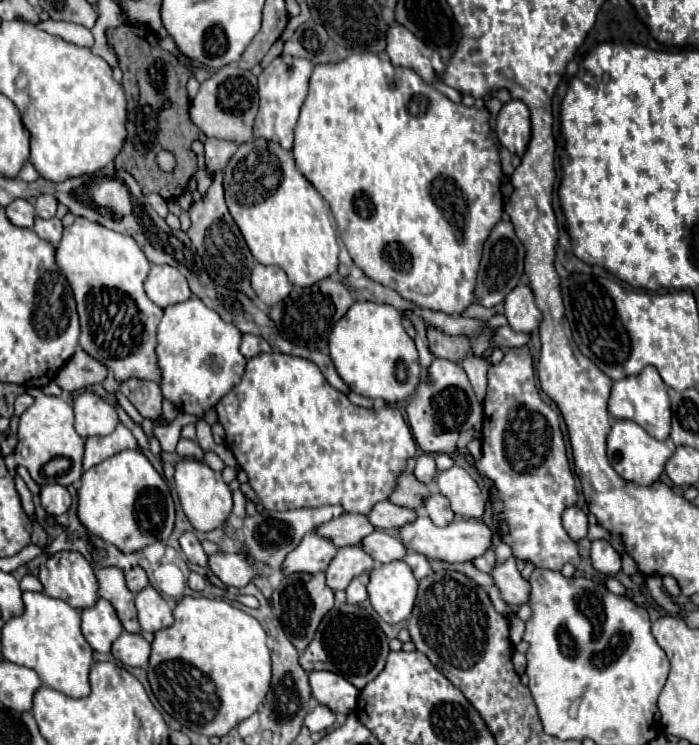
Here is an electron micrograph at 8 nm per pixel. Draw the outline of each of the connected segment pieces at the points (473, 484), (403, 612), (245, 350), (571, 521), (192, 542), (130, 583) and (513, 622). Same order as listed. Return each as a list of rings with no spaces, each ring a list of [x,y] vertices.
[[[452,466],[438,476],[440,492],[450,500],[456,516],[480,518],[486,510],[486,500],[478,482],[462,466]]]
[[[402,560],[380,564],[370,572],[368,598],[372,608],[388,624],[398,624],[408,620],[414,600],[416,600],[418,582]]]
[[[252,334],[242,336],[242,354],[246,358],[254,358],[262,352],[272,352],[272,346],[264,338],[258,338],[258,336],[252,336]]]
[[[570,506],[570,508],[564,510],[564,514],[562,514],[562,524],[564,524],[564,530],[568,532],[568,536],[570,536],[574,542],[578,542],[580,538],[584,538],[586,532],[588,532],[588,518],[586,518],[586,514],[584,514],[580,508],[576,508],[576,506]]]
[[[194,532],[182,534],[180,546],[182,546],[182,552],[186,554],[186,558],[188,558],[190,562],[194,562],[194,564],[198,564],[198,566],[202,566],[202,568],[208,566],[208,554],[204,552],[204,548],[202,548],[202,544],[198,542],[198,538],[194,536]]]
[[[134,566],[132,570],[126,572],[126,586],[130,592],[138,594],[140,590],[144,590],[148,586],[148,576],[140,566]]]
[[[512,614],[510,616],[510,642],[518,646],[518,642],[522,640],[522,634],[524,634],[524,622]]]

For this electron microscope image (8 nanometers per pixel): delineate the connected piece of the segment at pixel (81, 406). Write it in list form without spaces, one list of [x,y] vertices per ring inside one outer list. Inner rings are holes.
[[[84,392],[78,398],[74,398],[74,414],[76,414],[76,432],[82,438],[106,436],[118,424],[116,410],[90,392]]]

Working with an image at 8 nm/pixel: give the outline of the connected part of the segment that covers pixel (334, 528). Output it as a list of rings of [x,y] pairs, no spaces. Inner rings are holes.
[[[344,514],[342,518],[336,518],[334,522],[320,526],[316,532],[326,538],[332,538],[332,542],[338,548],[340,546],[360,546],[362,540],[374,532],[374,526],[366,522],[364,514]]]

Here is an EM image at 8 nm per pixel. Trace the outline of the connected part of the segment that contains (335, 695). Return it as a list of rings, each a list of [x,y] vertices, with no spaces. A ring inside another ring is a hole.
[[[314,670],[308,676],[312,686],[312,696],[324,706],[330,706],[336,714],[346,716],[356,708],[360,692],[348,680],[326,670]]]

